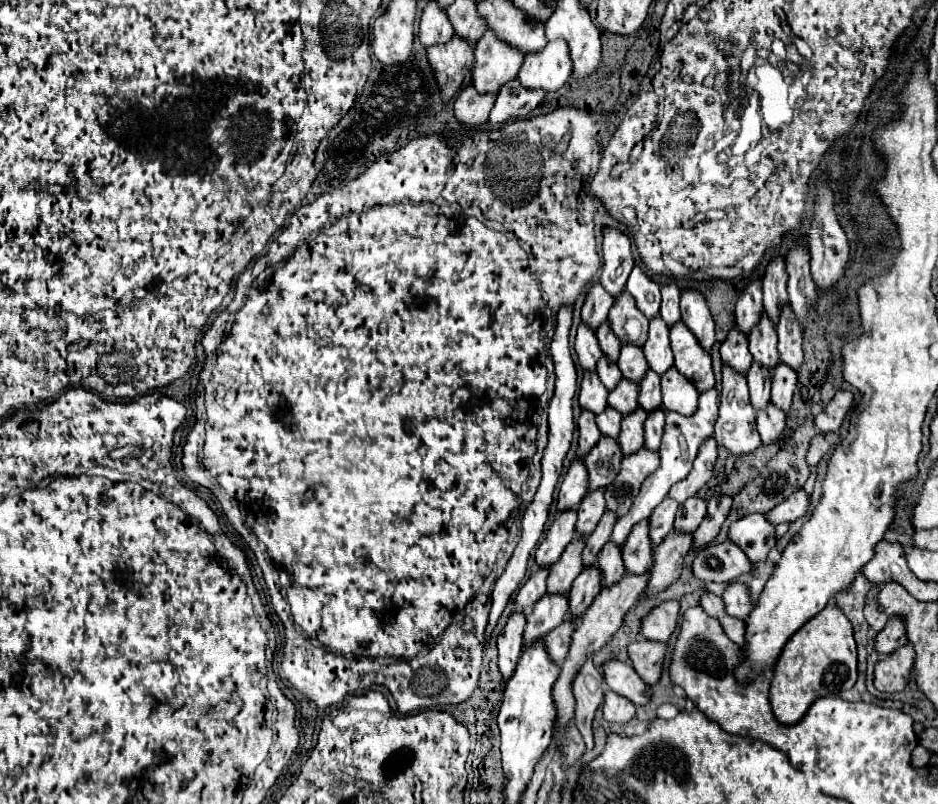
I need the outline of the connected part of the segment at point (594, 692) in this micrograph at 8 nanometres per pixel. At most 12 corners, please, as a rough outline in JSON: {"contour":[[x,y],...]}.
{"contour":[[591,658],[573,680],[575,724],[593,748],[591,720],[603,702],[603,676]]}

